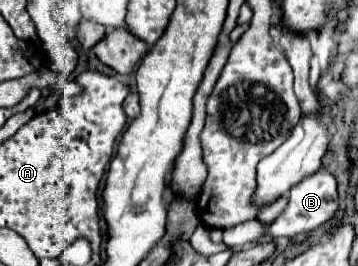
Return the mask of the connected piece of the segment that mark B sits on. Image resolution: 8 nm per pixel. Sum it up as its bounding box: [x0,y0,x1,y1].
[265,170,337,238]

